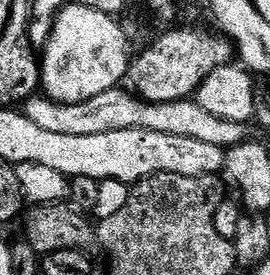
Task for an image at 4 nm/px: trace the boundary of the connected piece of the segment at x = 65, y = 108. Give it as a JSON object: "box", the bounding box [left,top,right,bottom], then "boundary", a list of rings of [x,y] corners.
{"box":[21,87,249,150],"boundary":[[[122,87],[110,88],[105,90],[105,94],[97,94],[97,98],[72,104],[53,100],[46,94],[36,94],[22,105],[21,111],[29,118],[29,122],[53,134],[105,134],[109,130],[140,128],[159,134],[173,134],[177,138],[197,138],[197,142],[209,142],[224,150],[244,143],[249,130],[247,124],[229,122],[225,118],[217,118],[217,114],[209,114],[209,110],[202,108],[194,99],[150,104]]]}

